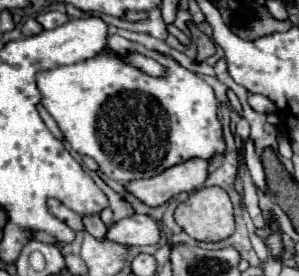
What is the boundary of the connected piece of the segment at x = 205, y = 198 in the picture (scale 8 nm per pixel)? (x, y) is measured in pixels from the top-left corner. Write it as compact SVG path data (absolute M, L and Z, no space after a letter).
M223 188L193 192L175 210L175 222L199 242L219 242L233 234L233 206Z

